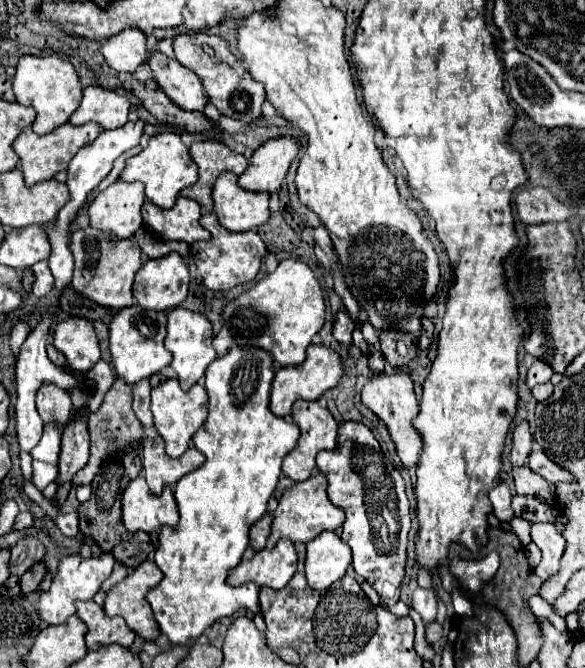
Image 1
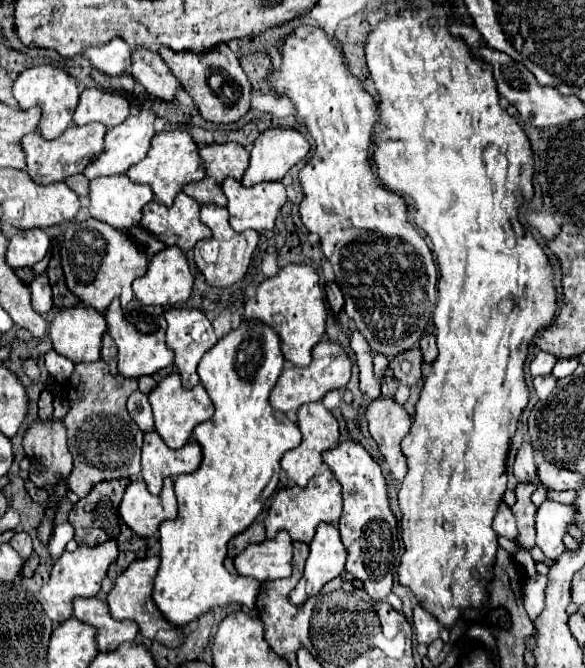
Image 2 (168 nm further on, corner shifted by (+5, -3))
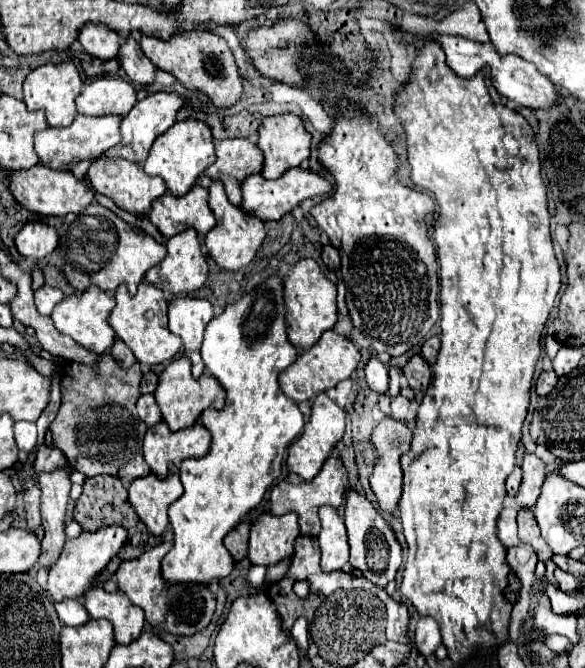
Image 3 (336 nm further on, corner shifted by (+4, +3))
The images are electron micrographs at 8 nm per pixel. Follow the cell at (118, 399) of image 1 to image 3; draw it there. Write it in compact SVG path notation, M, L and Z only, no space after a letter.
M101 354L101 362L97 362L97 370L93 370L93 366L81 366L79 362L67 362L65 366L67 368L63 370L63 376L61 376L61 408L49 428L53 436L53 446L65 454L73 470L85 474L87 478L95 474L113 474L121 478L123 484L127 486L131 480L147 476L151 470L143 460L143 452L141 452L141 442L147 426L137 416L137 410L135 410L135 402L141 394L139 364L135 362L131 368L123 370L117 366L117 362L109 354Z

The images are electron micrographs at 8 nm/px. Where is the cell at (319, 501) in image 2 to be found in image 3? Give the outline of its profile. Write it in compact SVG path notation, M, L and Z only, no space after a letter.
M329 456L323 464L323 468L319 470L319 474L313 480L303 480L297 474L289 474L285 480L281 480L269 496L269 512L273 516L281 516L287 512L295 512L299 516L299 526L301 526L301 534L303 536L317 536L321 530L321 522L317 516L317 510L321 506L331 506L331 508L339 508L343 504L343 496L345 496L345 488L347 488L347 470L341 462L339 456Z

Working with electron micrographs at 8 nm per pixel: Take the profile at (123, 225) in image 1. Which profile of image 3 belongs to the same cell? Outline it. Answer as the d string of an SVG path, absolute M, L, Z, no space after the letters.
M95 160L87 172L87 178L91 182L91 188L97 194L103 194L111 198L119 208L131 212L131 214L143 214L145 210L149 212L151 202L165 194L165 182L159 176L147 176L139 164L133 164L129 160Z

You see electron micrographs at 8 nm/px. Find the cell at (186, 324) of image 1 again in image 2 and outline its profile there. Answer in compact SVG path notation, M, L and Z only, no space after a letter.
M168 308L164 312L164 316L168 322L166 344L168 344L168 348L174 350L174 366L182 376L182 386L194 388L200 382L200 378L196 374L198 362L218 340L214 334L214 328L212 328L210 320L206 318L206 314L202 310L194 310L194 308Z

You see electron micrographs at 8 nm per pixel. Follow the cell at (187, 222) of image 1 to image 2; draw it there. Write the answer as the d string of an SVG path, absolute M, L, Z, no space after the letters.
M184 192L176 196L170 208L158 202L146 204L142 226L166 246L176 244L184 252L192 250L198 240L212 236L210 228L200 222L200 204Z

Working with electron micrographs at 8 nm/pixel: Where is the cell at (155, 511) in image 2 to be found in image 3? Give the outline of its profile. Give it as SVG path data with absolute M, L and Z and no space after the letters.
M177 472L169 474L165 480L159 480L155 474L149 474L149 476L143 476L143 478L133 480L129 484L127 492L129 492L129 504L135 508L137 516L141 518L141 522L147 526L147 530L151 534L159 536L165 530L167 522L169 522L167 520L167 508L183 494L183 486L179 482L179 474Z

